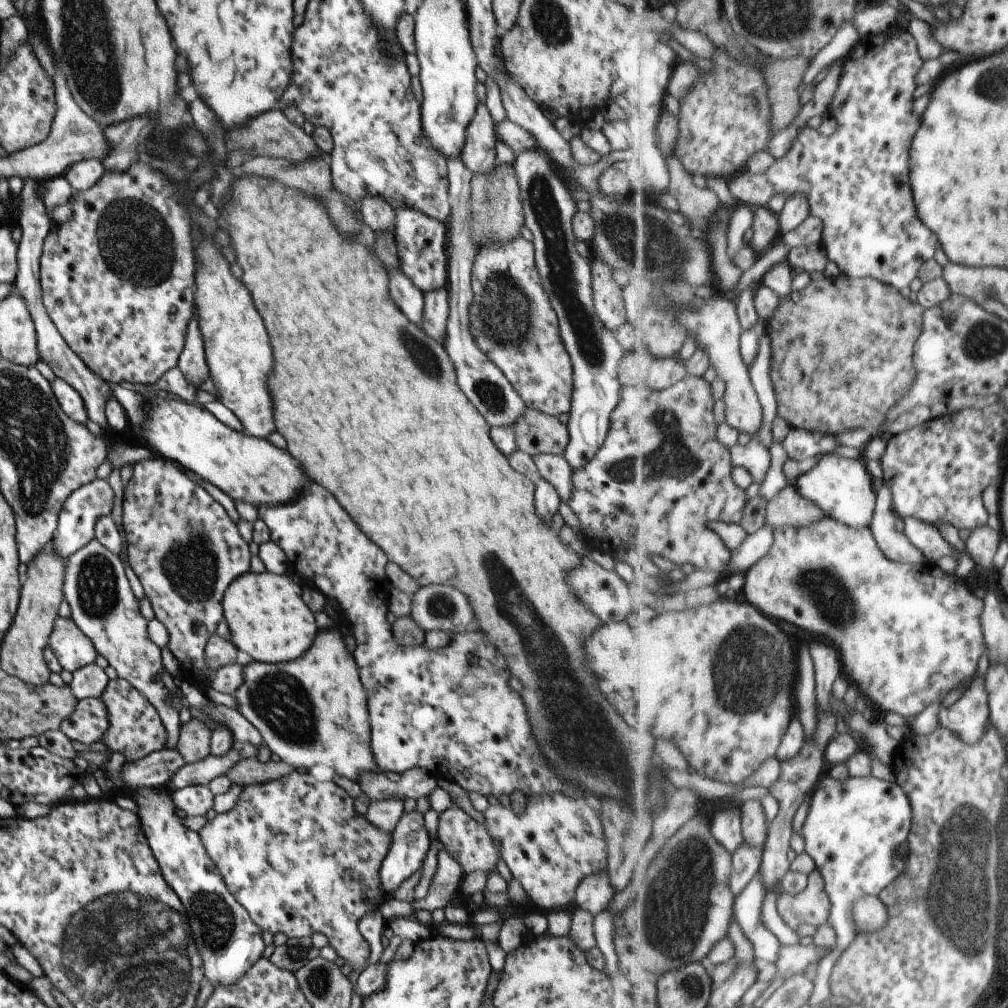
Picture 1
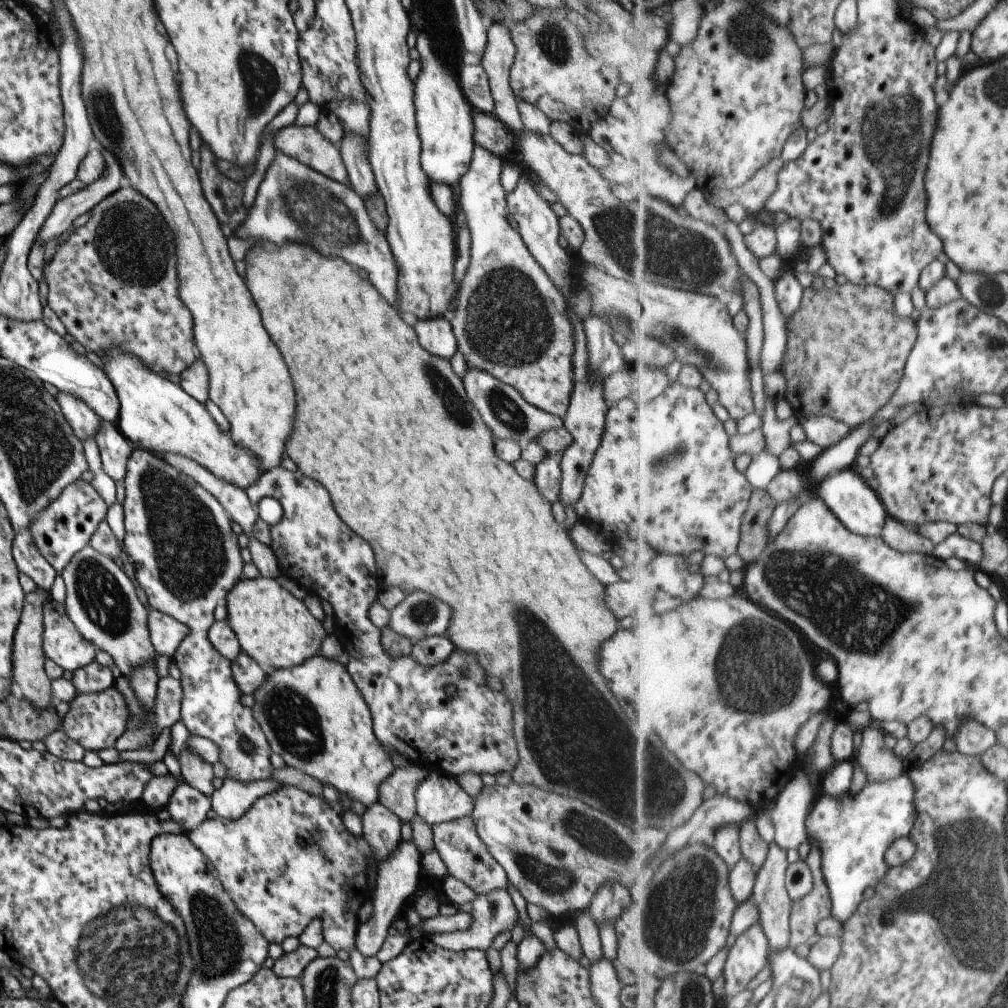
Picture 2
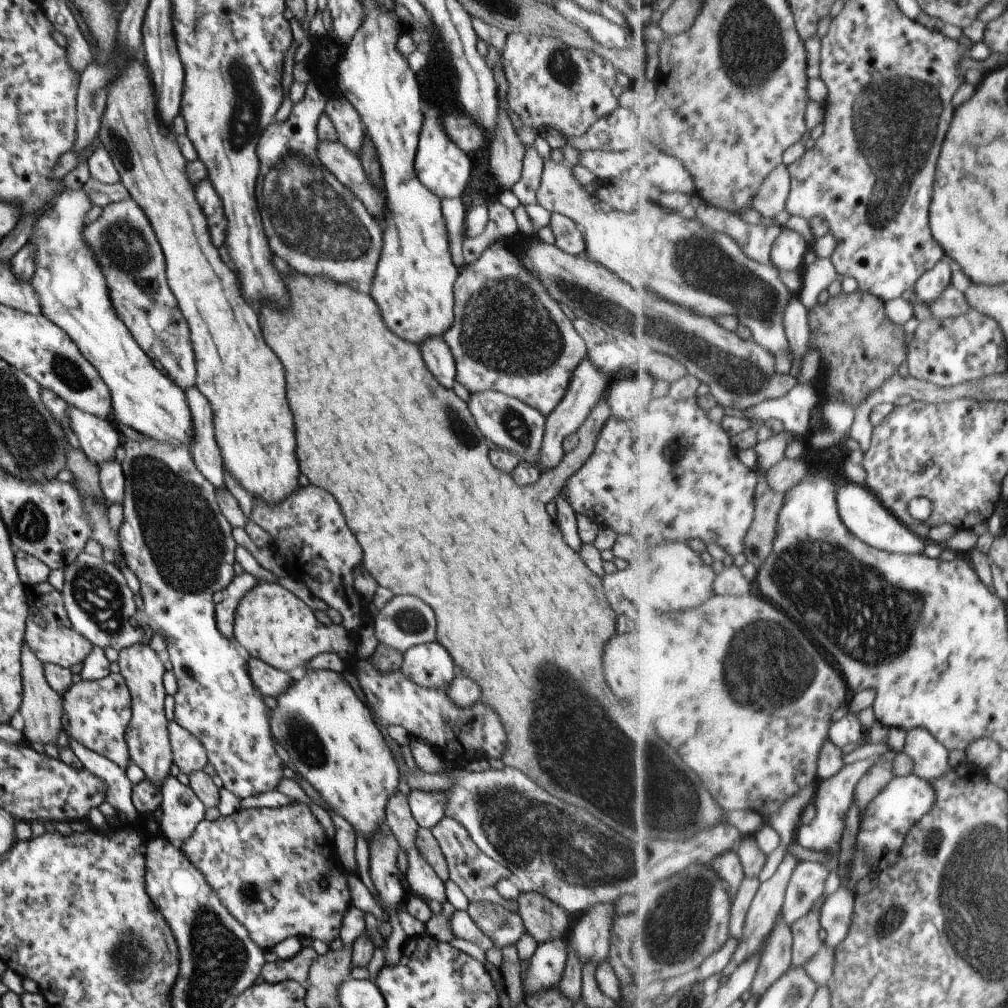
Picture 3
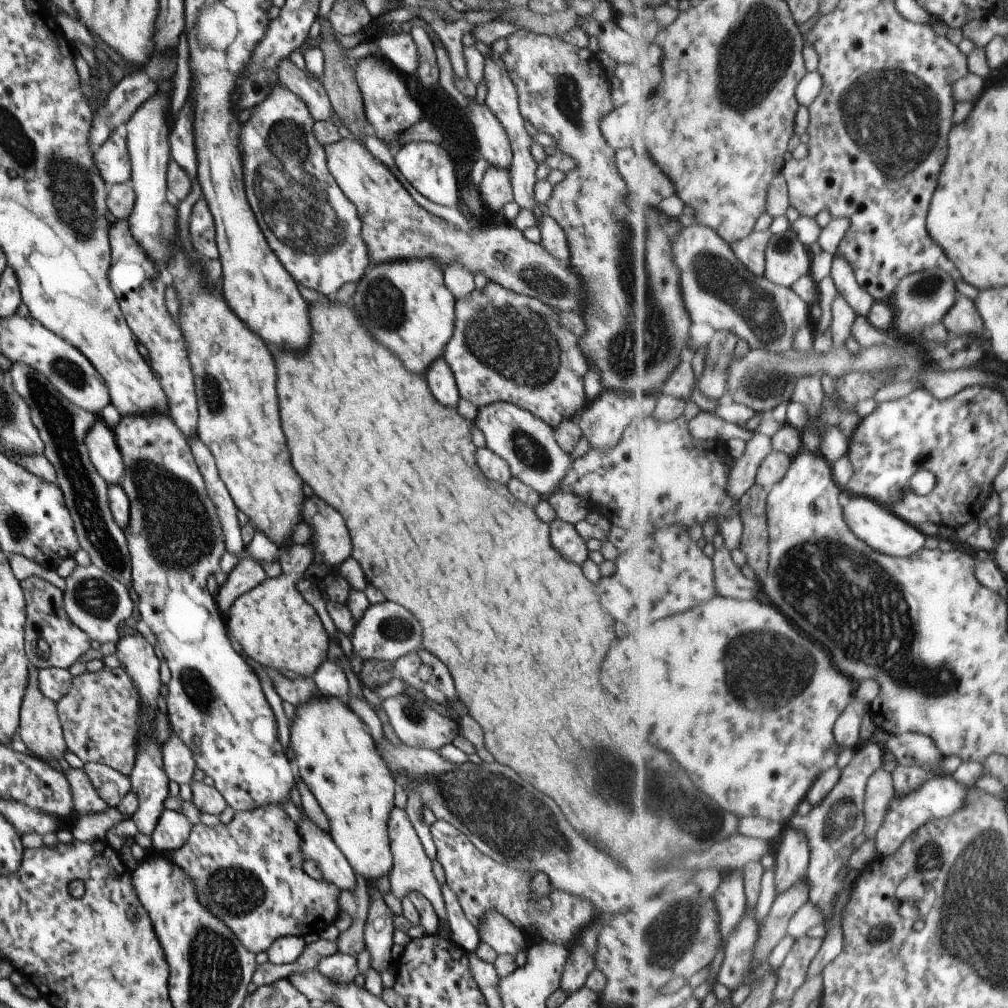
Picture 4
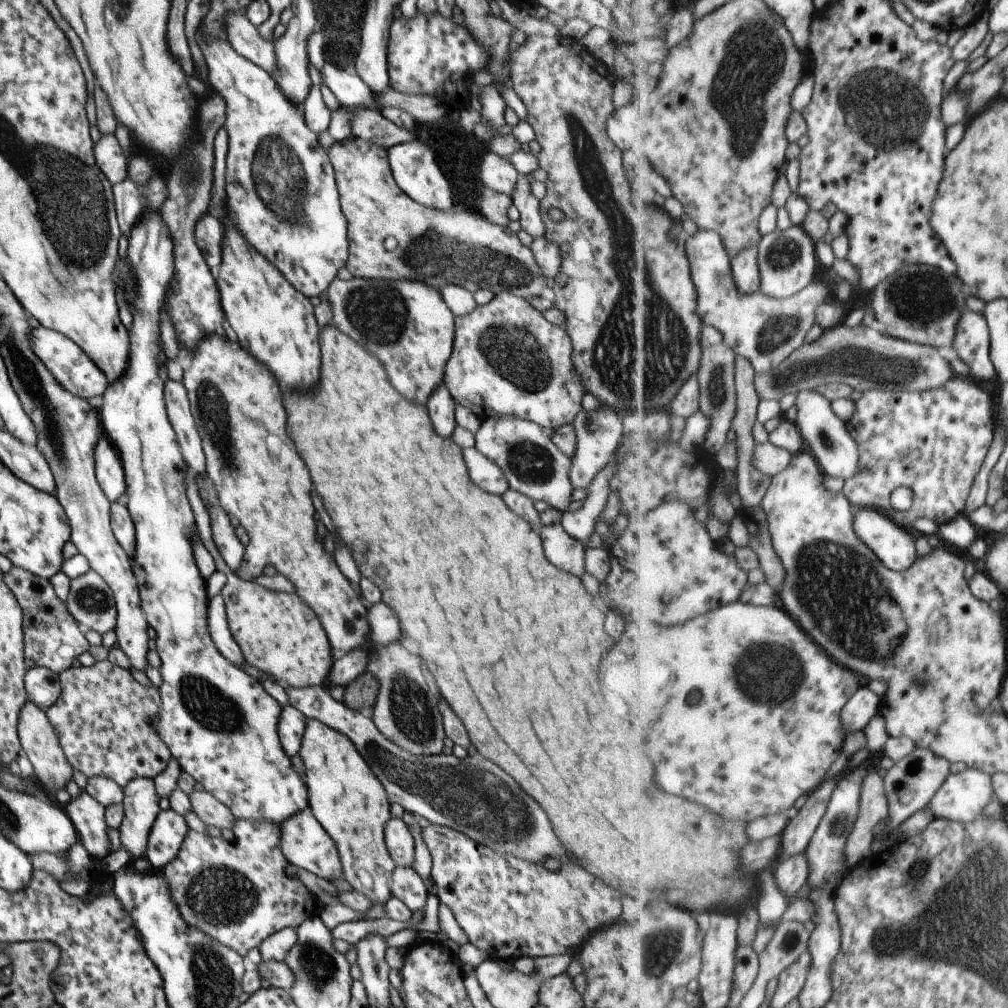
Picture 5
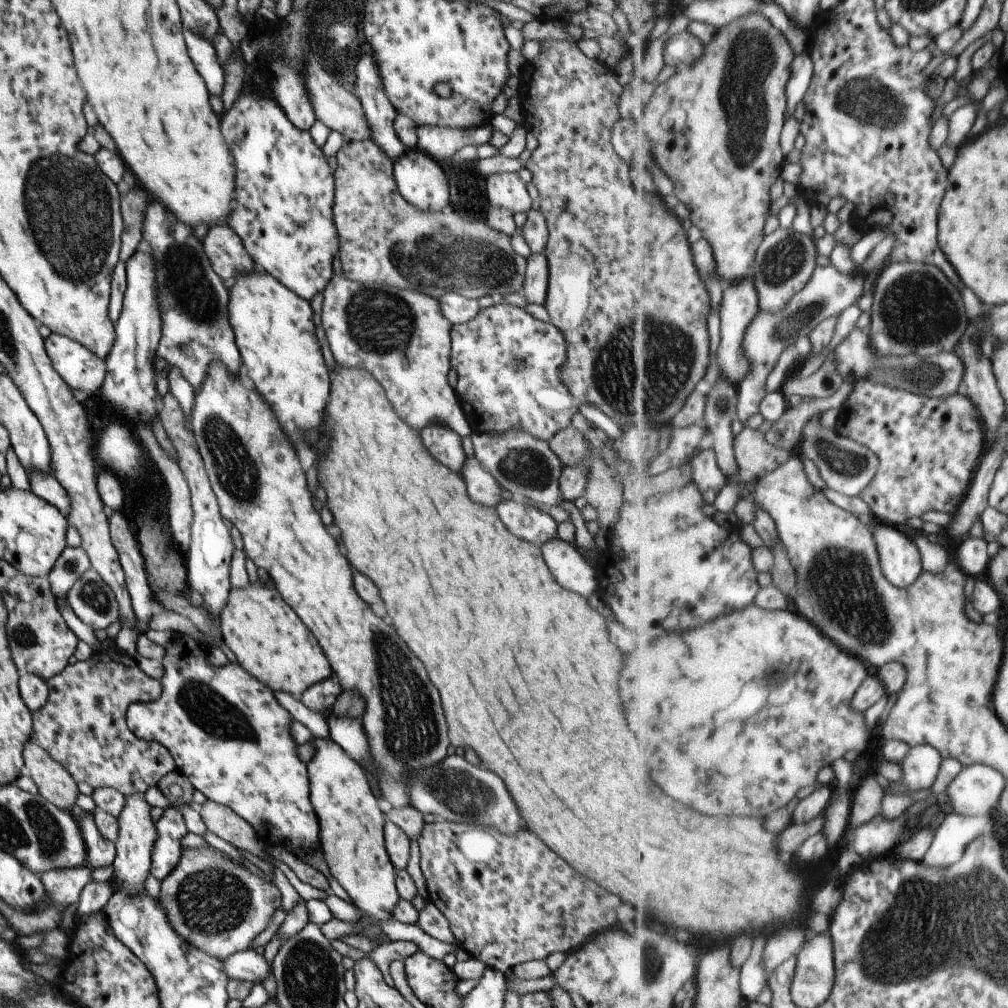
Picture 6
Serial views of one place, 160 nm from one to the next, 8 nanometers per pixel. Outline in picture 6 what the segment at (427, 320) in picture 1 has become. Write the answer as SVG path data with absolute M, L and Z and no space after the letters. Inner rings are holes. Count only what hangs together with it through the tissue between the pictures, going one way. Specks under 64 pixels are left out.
M433 424L421 430L423 446L427 446L429 454L437 460L441 460L443 466L451 468L453 472L461 470L461 464L465 458L460 436L449 430L445 425Z

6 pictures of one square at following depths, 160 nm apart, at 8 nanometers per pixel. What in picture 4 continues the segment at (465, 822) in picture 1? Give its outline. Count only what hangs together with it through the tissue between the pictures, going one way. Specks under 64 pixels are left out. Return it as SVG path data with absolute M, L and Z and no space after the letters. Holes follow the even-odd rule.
M435 819L429 826L430 835L436 848L436 861L442 866L445 883L453 890L467 920L476 928L478 918L487 910L496 910L500 912L511 924L516 927L520 927L525 936L529 934L539 934L539 938L543 941L565 943L571 940L576 930L583 930L585 926L589 926L593 923L591 918L596 918L598 915L594 905L588 900L576 897L572 893L567 893L559 889L550 890L550 893L538 901L530 896L530 878L531 874L524 873L523 871L514 869L506 863L495 862L492 858L489 858L486 854L479 852L476 846L471 844L467 837L459 832L454 826L451 826L443 819Z

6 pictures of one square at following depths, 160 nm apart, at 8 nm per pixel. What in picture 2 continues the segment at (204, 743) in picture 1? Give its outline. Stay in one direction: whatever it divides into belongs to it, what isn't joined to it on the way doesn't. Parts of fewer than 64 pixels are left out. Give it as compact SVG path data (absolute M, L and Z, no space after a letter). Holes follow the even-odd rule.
M182 749L177 759L180 776L185 784L209 797L213 792L211 787L212 765L189 749Z

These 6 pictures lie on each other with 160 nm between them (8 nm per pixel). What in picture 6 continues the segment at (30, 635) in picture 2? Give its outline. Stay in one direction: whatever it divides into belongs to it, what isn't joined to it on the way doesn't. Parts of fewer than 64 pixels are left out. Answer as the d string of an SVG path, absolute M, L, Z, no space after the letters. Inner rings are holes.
M31 738L23 745L22 759L24 773L34 782L38 794L53 806L69 810L79 793L76 782L63 766Z

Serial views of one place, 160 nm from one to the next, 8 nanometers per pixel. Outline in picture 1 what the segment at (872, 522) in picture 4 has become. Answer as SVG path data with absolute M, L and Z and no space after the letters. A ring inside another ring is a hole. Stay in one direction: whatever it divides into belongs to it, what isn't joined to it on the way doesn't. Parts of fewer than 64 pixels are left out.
M827 453L814 467L803 473L795 486L799 494L817 503L832 519L855 528L870 527L876 511L877 497L873 490L873 477L867 471L865 461Z

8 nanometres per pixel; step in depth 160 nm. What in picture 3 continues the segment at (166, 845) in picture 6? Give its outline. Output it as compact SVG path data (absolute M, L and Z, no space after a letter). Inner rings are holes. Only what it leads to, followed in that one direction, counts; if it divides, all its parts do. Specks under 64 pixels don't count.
M170 774L161 783L160 791L162 815L158 821L159 834L179 846L203 819L205 808L187 783L181 784Z

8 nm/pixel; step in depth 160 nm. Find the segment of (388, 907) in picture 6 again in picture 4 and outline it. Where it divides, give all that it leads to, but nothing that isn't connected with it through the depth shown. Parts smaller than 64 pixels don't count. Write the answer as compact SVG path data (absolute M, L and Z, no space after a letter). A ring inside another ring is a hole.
M321 693L300 705L295 705L295 714L290 720L289 732L290 732L290 748L292 749L292 754L294 755L294 762L296 766L296 772L302 783L309 789L309 792L313 795L313 798L317 801L317 804L321 807L321 810L325 813L329 823L328 834L335 843L335 846L343 853L345 860L349 863L349 866L354 870L357 876L366 878L366 880L375 880L381 876L389 874L392 869L392 854L390 851L388 834L386 829L386 822L388 819L388 814L393 806L393 785L395 783L392 777L392 772L390 768L383 761L384 758L379 754L376 747L376 742L369 734L363 721L347 706L347 703L343 702L341 699L331 695L325 695Z

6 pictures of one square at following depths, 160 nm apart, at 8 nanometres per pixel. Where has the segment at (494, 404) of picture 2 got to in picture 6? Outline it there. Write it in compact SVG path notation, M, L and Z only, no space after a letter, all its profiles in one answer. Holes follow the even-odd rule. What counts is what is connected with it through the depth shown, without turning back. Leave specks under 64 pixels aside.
M507 429L506 433L484 433L472 430L471 440L474 457L496 478L500 487L513 496L523 496L536 505L560 506L570 513L569 522L574 528L574 544L577 548L593 548L594 538L585 529L582 514L572 502L565 502L558 487L562 469L560 460L549 448L548 441L532 438L531 434L519 429Z

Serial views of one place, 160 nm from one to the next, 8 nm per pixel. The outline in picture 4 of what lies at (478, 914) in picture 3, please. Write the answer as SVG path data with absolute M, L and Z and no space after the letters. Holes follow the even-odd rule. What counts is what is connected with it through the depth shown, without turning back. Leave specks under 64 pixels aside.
M493 909L487 910L478 918L476 931L480 942L491 946L497 955L514 956L528 947L525 932Z

